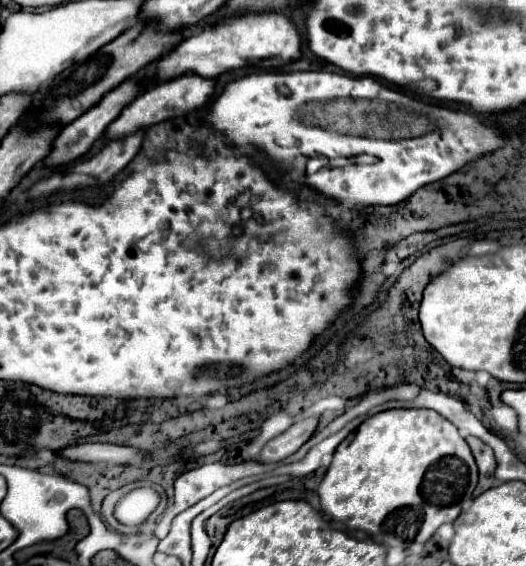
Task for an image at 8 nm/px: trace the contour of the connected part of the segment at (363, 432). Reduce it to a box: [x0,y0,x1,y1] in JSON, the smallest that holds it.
[318,409,478,547]

